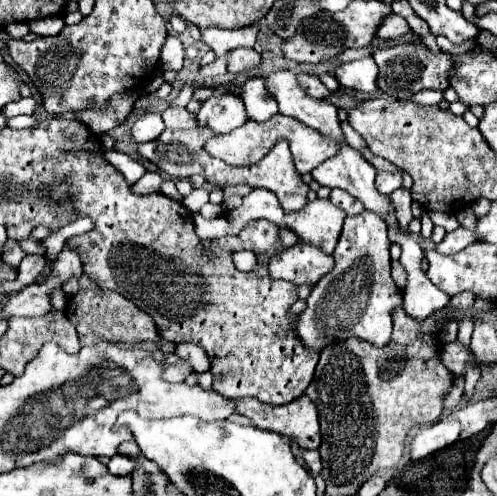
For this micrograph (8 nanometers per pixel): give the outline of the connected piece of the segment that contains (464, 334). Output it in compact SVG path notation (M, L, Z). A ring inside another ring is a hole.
M464 319L464 321L460 321L458 341L460 341L462 345L468 345L468 343L470 343L470 337L472 337L472 327L474 327L474 319Z

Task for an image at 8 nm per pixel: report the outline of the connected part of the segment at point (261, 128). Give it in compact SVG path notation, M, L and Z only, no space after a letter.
M276 115L264 123L258 123L258 121L246 121L242 127L226 133L226 135L216 135L214 139L208 141L206 149L208 153L212 153L212 157L218 157L230 165L240 165L240 167L246 167L246 165L256 165L266 153L268 149L272 149L272 145L280 139L288 139L290 143L290 153L292 153L292 159L294 159L294 167L296 171L302 175L302 173L310 173L316 165L320 165L322 161L326 161L328 157L332 157L336 151L338 151L338 145L332 143L328 137L324 137L322 133L316 133L314 129L310 129L308 125L292 119L292 117L284 117L284 115Z

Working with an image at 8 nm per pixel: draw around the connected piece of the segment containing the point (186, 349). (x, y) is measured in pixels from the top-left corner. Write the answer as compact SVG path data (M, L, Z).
M180 343L176 347L176 355L186 361L196 373L202 373L202 371L208 371L210 369L210 361L206 359L206 353L200 347L192 345L192 343Z

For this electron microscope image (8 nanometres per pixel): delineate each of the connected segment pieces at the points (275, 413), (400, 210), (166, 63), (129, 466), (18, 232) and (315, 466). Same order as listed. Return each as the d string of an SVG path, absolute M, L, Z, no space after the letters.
M244 397L244 399L236 399L238 405L238 413L246 415L254 427L264 429L264 431L274 431L274 433L282 433L288 439L294 439L302 449L318 449L320 447L320 425L318 425L318 411L312 405L312 401L308 401L308 397L298 397L296 401L290 401L286 405L266 405L262 401Z
M396 189L392 195L392 205L396 209L396 217L402 225L404 231L408 231L408 223L412 221L412 211L410 211L410 205L412 205L412 197L410 197L410 189Z
M168 35L164 47L162 47L162 57L160 57L160 69L162 71L180 71L184 63L184 49L178 37Z
M114 455L108 463L108 469L114 473L114 475L130 475L134 469L136 469L136 459L134 457L128 457L128 455Z
M20 223L16 227L8 227L8 237L22 241L22 239L28 239L30 237L30 231L32 229L34 229L32 223Z
M304 451L304 453L302 453L302 459L304 459L304 463L308 465L308 469L310 469L312 473L320 473L320 471L322 471L322 463L320 463L318 451Z

